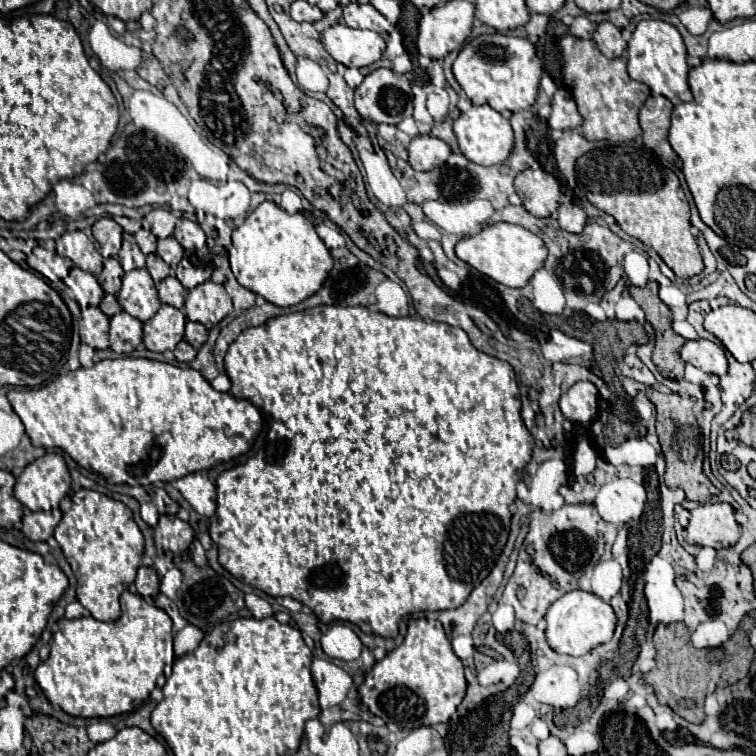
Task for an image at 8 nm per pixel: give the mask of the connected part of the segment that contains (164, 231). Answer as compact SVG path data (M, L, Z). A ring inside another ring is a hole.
M153 208L145 220L151 224L151 232L157 236L157 238L169 238L173 236L173 230L175 230L175 216L169 212L169 210L163 210L163 208Z

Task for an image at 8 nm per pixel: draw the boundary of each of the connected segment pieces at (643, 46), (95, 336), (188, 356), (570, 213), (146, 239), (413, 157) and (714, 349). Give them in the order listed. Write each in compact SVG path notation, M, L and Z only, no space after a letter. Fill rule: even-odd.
M641 20L627 46L629 54L629 76L651 88L653 94L669 98L673 104L691 102L693 94L687 84L687 50L679 30L663 20Z
M85 306L80 308L79 336L81 342L89 344L95 350L109 348L109 321L110 319L99 310L99 306Z
M181 340L179 344L177 344L177 348L175 348L175 358L179 360L179 362L185 362L185 364L189 364L193 358L197 356L197 350L189 344L189 342L185 342L185 340Z
M563 202L559 206L559 226L567 232L573 232L573 234L579 234L587 222L587 214L573 202Z
M139 230L137 234L135 234L135 240L137 240L137 244L139 244L139 248L141 248L141 252L143 254L151 254L151 252L155 252L155 248L157 248L157 238L149 232L149 230Z
M415 136L407 148L409 164L413 170L439 168L451 154L451 148L435 136Z
M687 340L681 348L681 358L683 362L701 368L707 374L723 376L729 368L725 350L711 340Z

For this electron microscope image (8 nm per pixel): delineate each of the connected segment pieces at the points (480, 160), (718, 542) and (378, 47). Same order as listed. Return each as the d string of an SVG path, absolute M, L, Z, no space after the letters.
M481 104L481 106L473 106L469 112L461 114L455 124L453 124L457 142L461 152L475 164L481 166L493 166L493 164L501 164L503 160L509 158L511 150L513 150L513 128L509 124L507 118L503 118L497 110L493 110L489 104Z
M699 504L691 510L687 526L687 542L697 546L711 546L715 550L733 546L741 536L741 526L735 520L731 504Z
M339 22L323 32L323 44L333 60L345 66L369 66L385 52L385 42L377 32L355 30Z

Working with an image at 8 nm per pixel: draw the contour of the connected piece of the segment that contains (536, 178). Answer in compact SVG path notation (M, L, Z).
M523 170L515 178L515 190L527 212L537 218L547 218L557 212L561 188L559 182L545 170Z

